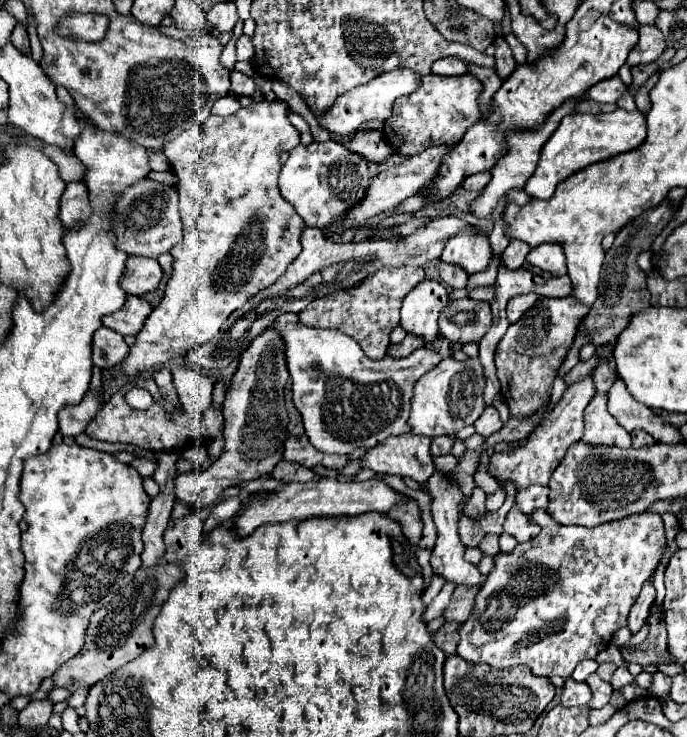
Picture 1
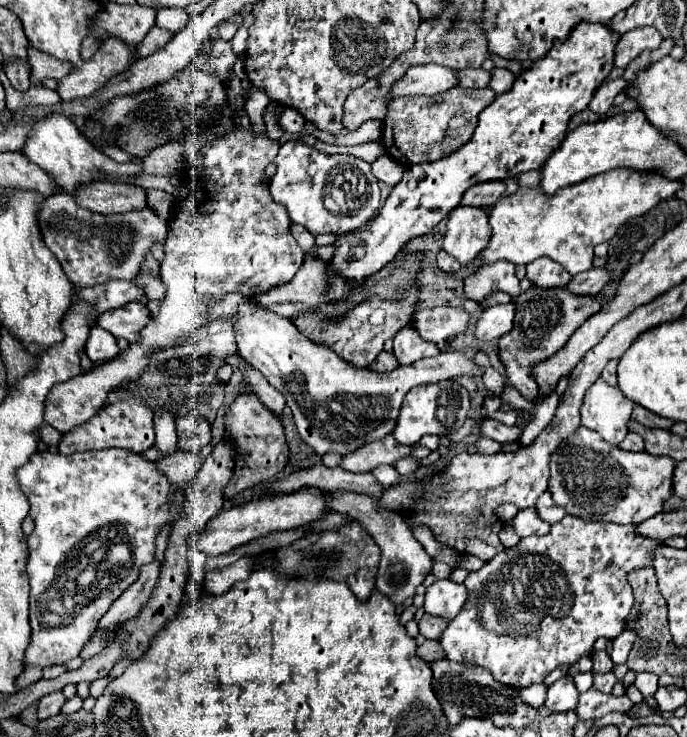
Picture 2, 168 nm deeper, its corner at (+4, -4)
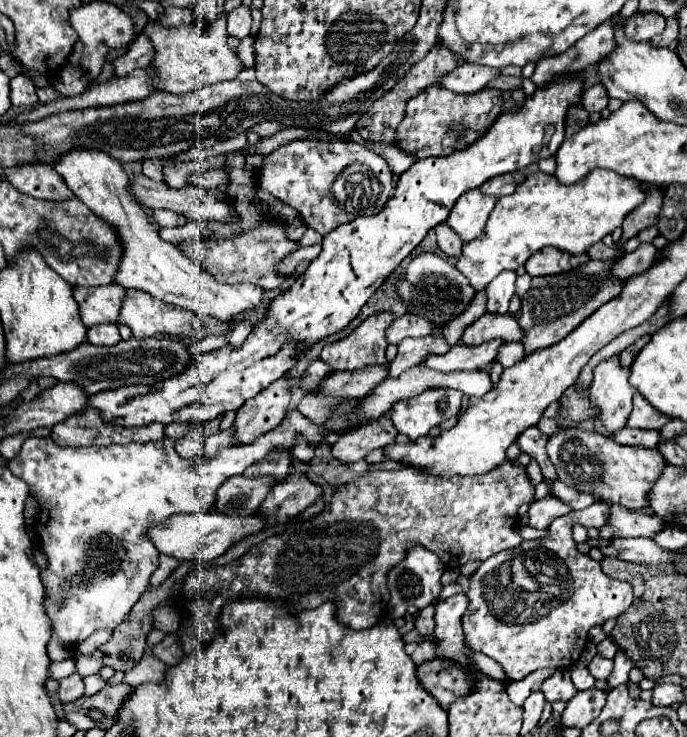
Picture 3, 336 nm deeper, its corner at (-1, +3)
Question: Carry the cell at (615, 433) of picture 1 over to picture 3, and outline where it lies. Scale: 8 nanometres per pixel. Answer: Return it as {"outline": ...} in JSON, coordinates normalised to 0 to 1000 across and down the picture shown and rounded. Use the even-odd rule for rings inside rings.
{"outline":[[[891,483],[865,499],[859,543],[870,556],[870,570],[888,589],[905,583],[920,559],[920,537],[926,529],[914,521],[914,507],[917,505],[902,497],[900,483]]]}

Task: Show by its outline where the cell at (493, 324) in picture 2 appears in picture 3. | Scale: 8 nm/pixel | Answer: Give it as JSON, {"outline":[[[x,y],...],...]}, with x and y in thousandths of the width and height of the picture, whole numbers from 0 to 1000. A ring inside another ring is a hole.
{"outline":[[[734,423],[734,426],[702,426],[693,437],[687,437],[687,442],[681,442],[672,453],[672,461],[675,467],[702,467],[702,464],[710,464],[710,461],[748,461],[754,464],[760,459],[760,448],[754,442],[754,434],[751,429],[745,429],[742,423]]]}

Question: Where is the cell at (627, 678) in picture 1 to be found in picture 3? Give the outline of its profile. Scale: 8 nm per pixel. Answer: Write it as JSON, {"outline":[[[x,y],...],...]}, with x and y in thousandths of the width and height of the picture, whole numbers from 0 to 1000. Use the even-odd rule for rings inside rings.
{"outline":[[[868,890],[868,893],[859,898],[856,909],[859,909],[859,915],[862,915],[865,920],[876,920],[876,923],[882,923],[882,920],[888,917],[888,912],[891,912],[891,896]]]}

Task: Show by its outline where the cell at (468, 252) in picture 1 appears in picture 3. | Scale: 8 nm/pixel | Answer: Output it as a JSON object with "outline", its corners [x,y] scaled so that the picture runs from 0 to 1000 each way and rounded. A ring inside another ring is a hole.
{"outline":[[[687,258],[681,263],[672,263],[672,269],[658,282],[649,304],[675,326],[693,326],[705,320],[707,299],[713,288],[719,285],[722,269],[705,266],[699,258]]]}

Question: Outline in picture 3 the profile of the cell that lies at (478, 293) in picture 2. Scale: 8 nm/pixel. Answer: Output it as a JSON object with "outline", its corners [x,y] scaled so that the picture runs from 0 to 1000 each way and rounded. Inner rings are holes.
{"outline":[[[734,369],[725,372],[710,388],[707,388],[707,402],[710,402],[710,423],[716,426],[731,426],[739,421],[739,410],[748,399],[748,383],[751,383],[751,369]]]}

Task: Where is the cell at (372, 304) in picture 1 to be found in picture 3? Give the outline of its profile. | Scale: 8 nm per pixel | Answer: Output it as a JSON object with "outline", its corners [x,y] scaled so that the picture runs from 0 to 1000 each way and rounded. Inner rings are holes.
{"outline":[[[547,423],[536,429],[504,459],[475,467],[469,475],[472,491],[486,502],[521,502],[536,494],[562,491],[562,448],[576,434],[571,423]]]}

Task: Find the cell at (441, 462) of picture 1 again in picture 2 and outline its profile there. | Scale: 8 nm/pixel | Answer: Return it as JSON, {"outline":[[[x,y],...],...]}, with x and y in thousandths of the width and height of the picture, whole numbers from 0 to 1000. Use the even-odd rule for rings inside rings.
{"outline":[[[601,620],[584,623],[574,631],[581,643],[591,646],[603,643],[611,634],[611,626]]]}

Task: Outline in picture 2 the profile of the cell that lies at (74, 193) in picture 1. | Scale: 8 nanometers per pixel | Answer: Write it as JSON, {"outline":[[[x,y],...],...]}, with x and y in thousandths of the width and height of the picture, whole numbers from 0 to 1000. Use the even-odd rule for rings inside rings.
{"outline":[[[132,248],[109,262],[109,273],[138,289],[185,289],[188,284],[214,281],[214,259],[185,248]]]}

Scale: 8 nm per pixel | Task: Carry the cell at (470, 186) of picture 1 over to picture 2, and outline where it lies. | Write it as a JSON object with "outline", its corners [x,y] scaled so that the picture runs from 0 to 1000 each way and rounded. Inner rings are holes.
{"outline":[[[732,246],[694,248],[691,254],[677,259],[671,275],[674,278],[689,278],[689,281],[715,281],[732,262],[735,262],[735,248]]]}

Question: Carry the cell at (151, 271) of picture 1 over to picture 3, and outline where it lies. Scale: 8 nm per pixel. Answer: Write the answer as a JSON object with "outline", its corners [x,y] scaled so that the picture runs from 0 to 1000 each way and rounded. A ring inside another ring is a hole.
{"outline":[[[169,383],[157,388],[108,391],[108,407],[114,410],[116,431],[125,445],[151,437],[169,437],[180,402],[183,402],[183,391]]]}

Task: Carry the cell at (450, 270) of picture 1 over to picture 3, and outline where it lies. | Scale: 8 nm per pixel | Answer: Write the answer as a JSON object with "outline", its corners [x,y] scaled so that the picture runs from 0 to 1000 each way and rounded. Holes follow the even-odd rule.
{"outline":[[[640,304],[632,309],[635,320],[638,320],[638,336],[652,347],[667,353],[672,345],[672,328],[667,323],[667,318],[658,318],[658,312],[652,312],[652,304]]]}

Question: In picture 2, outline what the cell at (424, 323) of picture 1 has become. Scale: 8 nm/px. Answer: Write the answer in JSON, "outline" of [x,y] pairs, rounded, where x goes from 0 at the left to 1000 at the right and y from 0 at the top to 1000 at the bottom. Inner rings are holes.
{"outline":[[[595,441],[590,446],[584,446],[575,460],[572,460],[572,482],[578,484],[581,495],[595,495],[607,487],[616,484],[633,484],[642,476],[636,474],[633,465],[622,465],[610,457],[610,452],[604,446],[598,446]]]}

